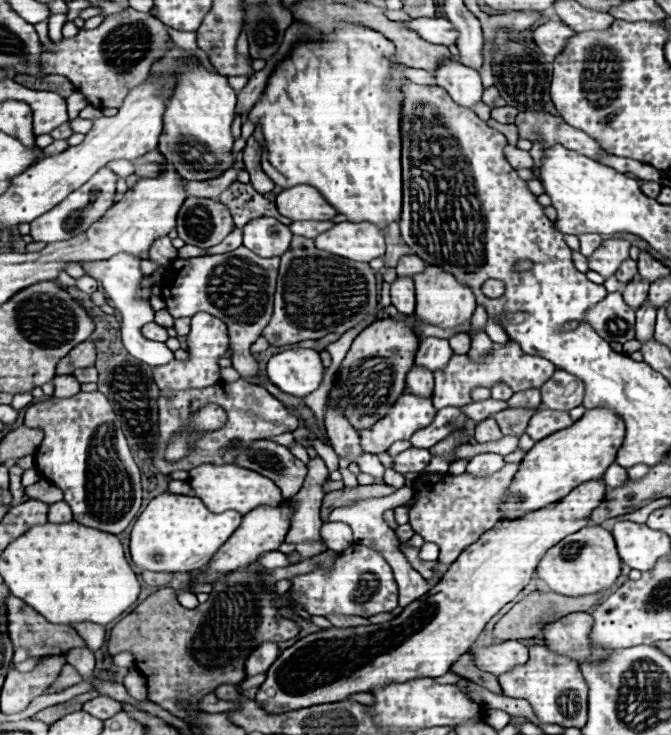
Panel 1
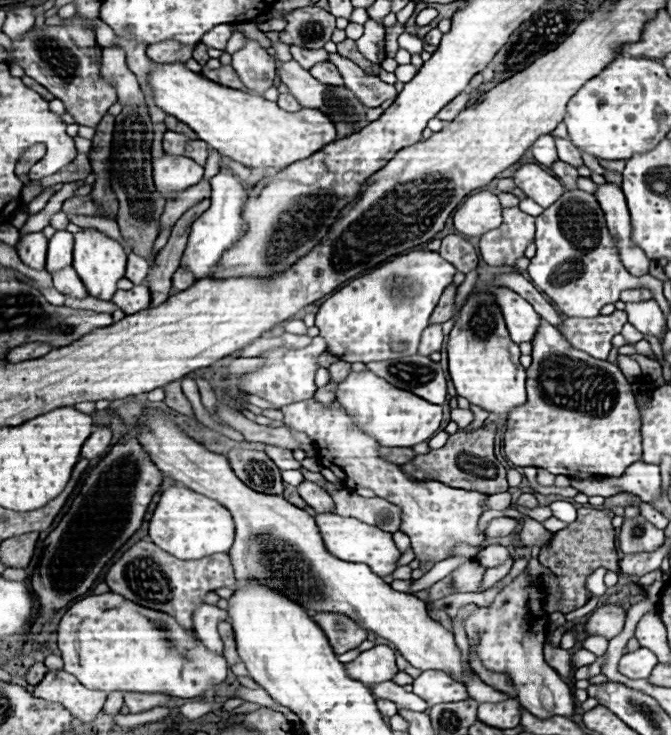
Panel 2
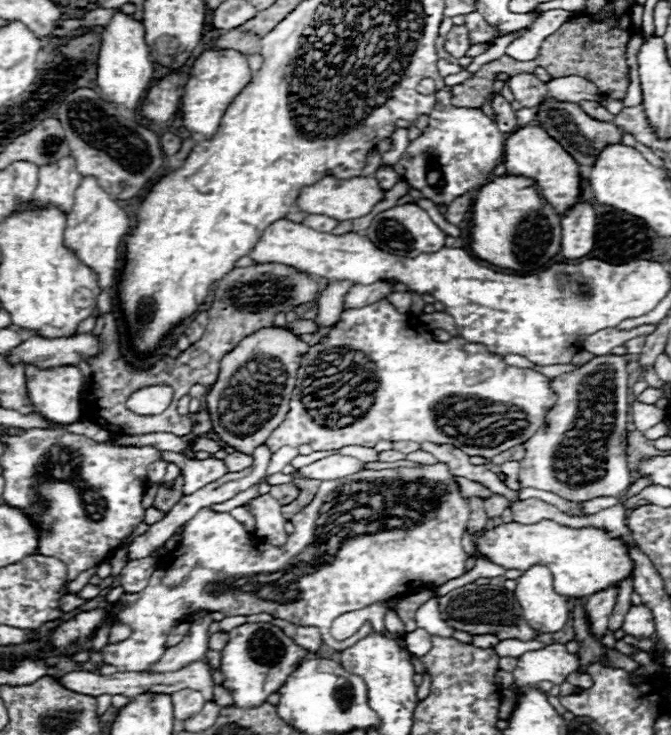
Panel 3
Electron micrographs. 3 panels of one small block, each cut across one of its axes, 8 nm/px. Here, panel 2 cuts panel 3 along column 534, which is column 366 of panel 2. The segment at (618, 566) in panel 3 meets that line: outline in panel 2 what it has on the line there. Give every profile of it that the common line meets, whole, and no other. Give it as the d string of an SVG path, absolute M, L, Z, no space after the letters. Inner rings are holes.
M334 512L330 514L316 514L316 524L320 526L324 544L328 548L328 552L332 552L334 556L338 556L340 560L348 560L348 562L364 562L368 564L378 576L390 576L400 560L400 550L396 548L392 534L380 530L378 526L370 526L366 522L360 522L356 518L344 518L338 516Z

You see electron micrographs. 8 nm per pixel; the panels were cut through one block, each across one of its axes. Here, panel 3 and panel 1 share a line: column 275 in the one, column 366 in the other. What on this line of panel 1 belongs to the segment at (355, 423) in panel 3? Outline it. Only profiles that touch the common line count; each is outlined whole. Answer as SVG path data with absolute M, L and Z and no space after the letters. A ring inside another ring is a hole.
M404 390L380 422L360 432L364 452L384 452L396 440L410 440L416 430L426 428L432 422L434 414L436 410L432 408L432 400L422 400Z

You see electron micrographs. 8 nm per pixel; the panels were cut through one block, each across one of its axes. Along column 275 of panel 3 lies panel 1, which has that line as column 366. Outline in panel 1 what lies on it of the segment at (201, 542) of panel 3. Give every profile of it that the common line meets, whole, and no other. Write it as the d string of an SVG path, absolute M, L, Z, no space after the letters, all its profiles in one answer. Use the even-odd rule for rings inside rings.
M356 542L338 554L332 570L314 570L312 574L292 578L290 596L296 604L300 604L314 616L336 612L368 618L380 612L390 612L398 606L398 590L392 568L384 560L384 556L380 556L380 552Z

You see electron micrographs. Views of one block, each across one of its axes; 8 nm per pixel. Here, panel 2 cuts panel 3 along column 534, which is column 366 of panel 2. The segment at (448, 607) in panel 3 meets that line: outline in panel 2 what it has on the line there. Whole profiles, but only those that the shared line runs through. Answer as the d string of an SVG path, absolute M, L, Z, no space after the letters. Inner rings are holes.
M316 612L312 616L312 620L326 634L334 654L344 654L352 648L358 648L368 636L368 632L364 628L360 628L354 620L348 620L348 616L336 616L330 612Z

